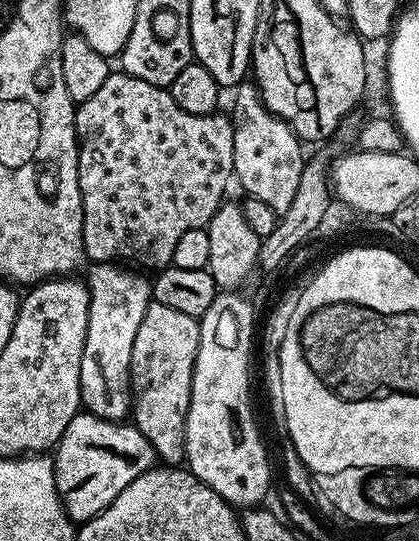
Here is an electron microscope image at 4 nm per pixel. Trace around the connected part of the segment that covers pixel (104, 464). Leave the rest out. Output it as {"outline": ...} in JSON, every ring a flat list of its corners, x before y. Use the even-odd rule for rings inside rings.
{"outline":[[78,411,71,419,71,423,67,423,67,431,63,431,60,441,57,442,52,459,57,500,63,503,65,516,70,517,75,523,84,523,102,513,115,499,115,495,123,491,123,487,139,479,139,475,143,475,148,469,154,468,158,456,151,447,151,443,147,443,145,436,138,431,136,425,108,421,102,417,96,417,91,412]]}

